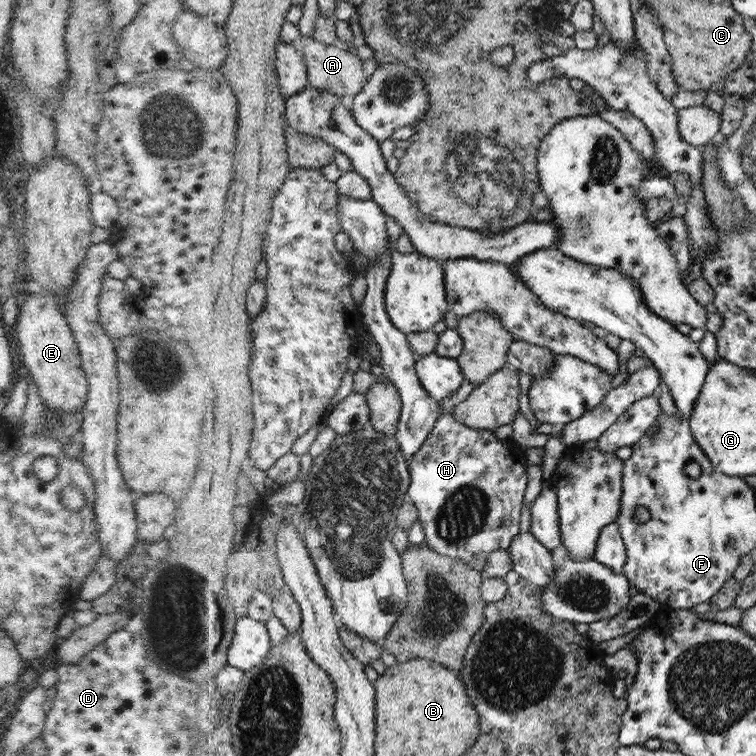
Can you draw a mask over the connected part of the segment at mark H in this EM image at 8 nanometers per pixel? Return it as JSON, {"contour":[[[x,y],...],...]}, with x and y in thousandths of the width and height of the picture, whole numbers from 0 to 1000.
{"contour":[[[598,546],[585,549],[571,577],[542,612],[545,640],[541,661],[556,673],[563,716],[590,737],[614,742],[623,753],[636,755],[644,749],[649,730],[671,728],[687,706],[688,672],[696,648],[693,598],[679,582],[659,582],[655,571],[635,569],[602,554]]]}

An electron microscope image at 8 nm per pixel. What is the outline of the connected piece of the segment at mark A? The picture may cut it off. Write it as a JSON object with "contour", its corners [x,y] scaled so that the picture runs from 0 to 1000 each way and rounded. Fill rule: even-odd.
{"contour":[[[417,48],[397,50],[393,57],[403,69],[407,83],[410,115],[444,124],[450,128],[460,126],[476,126],[485,116],[487,93],[484,82],[454,60],[434,58],[426,53],[418,53]]]}

